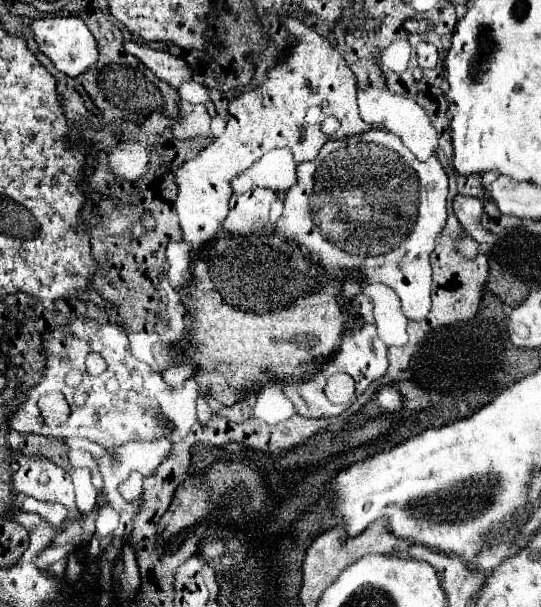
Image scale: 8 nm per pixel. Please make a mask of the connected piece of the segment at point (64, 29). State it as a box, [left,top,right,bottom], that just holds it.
[29,16,99,78]

